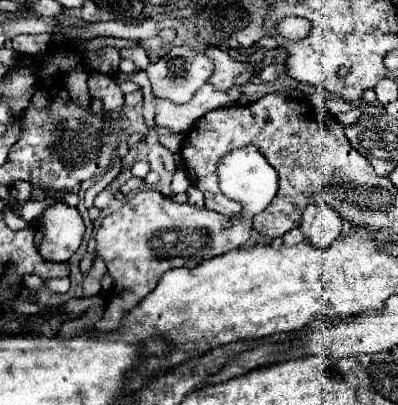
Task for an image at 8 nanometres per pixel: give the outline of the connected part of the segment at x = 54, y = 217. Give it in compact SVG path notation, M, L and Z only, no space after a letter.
M65 202L49 204L43 214L43 238L39 252L43 258L53 262L67 262L81 246L85 234L85 222L77 208Z

